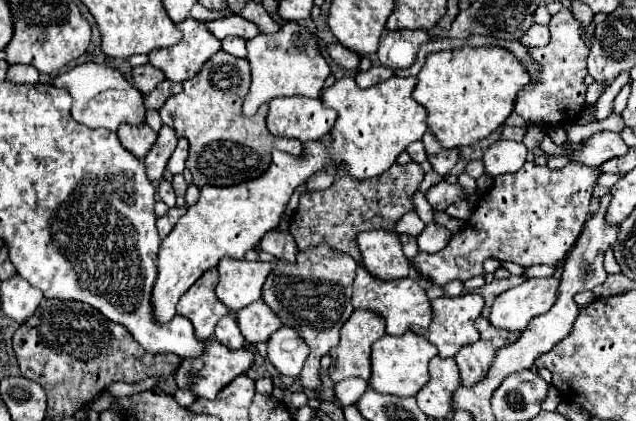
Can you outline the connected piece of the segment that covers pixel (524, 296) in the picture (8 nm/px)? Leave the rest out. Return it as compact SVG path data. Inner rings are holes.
M546 277L546 279L526 279L522 285L512 287L508 291L504 291L502 295L498 295L494 299L494 305L490 309L488 321L498 327L498 329L508 329L508 331L524 331L530 323L530 319L534 319L536 315L546 313L554 301L556 301L556 291L558 291L560 281L556 277Z

